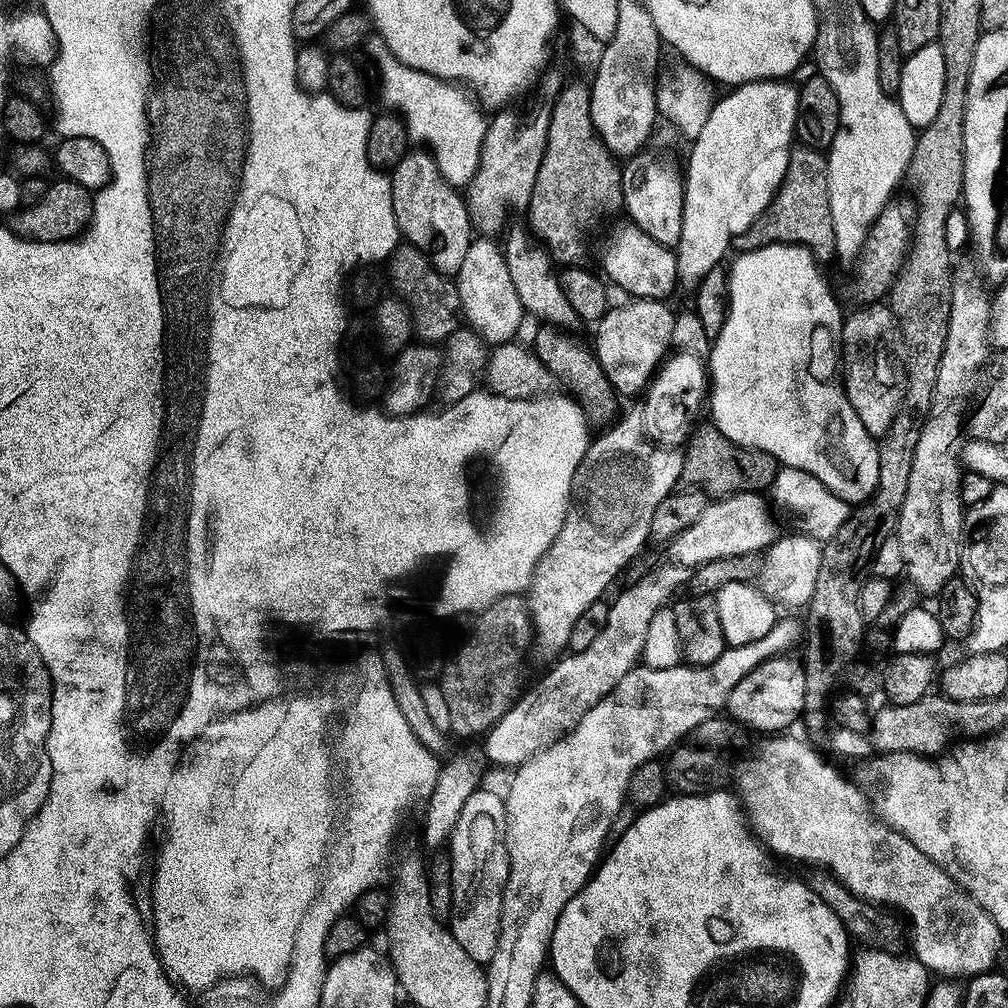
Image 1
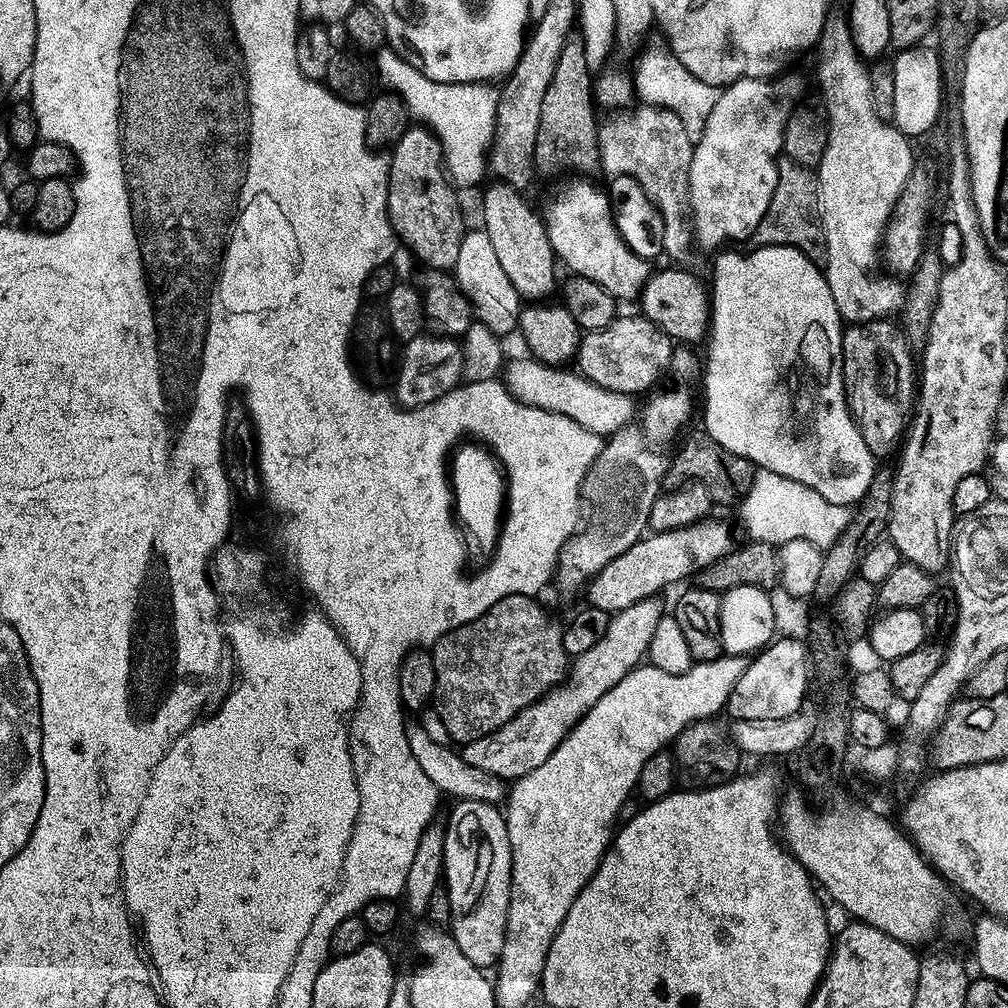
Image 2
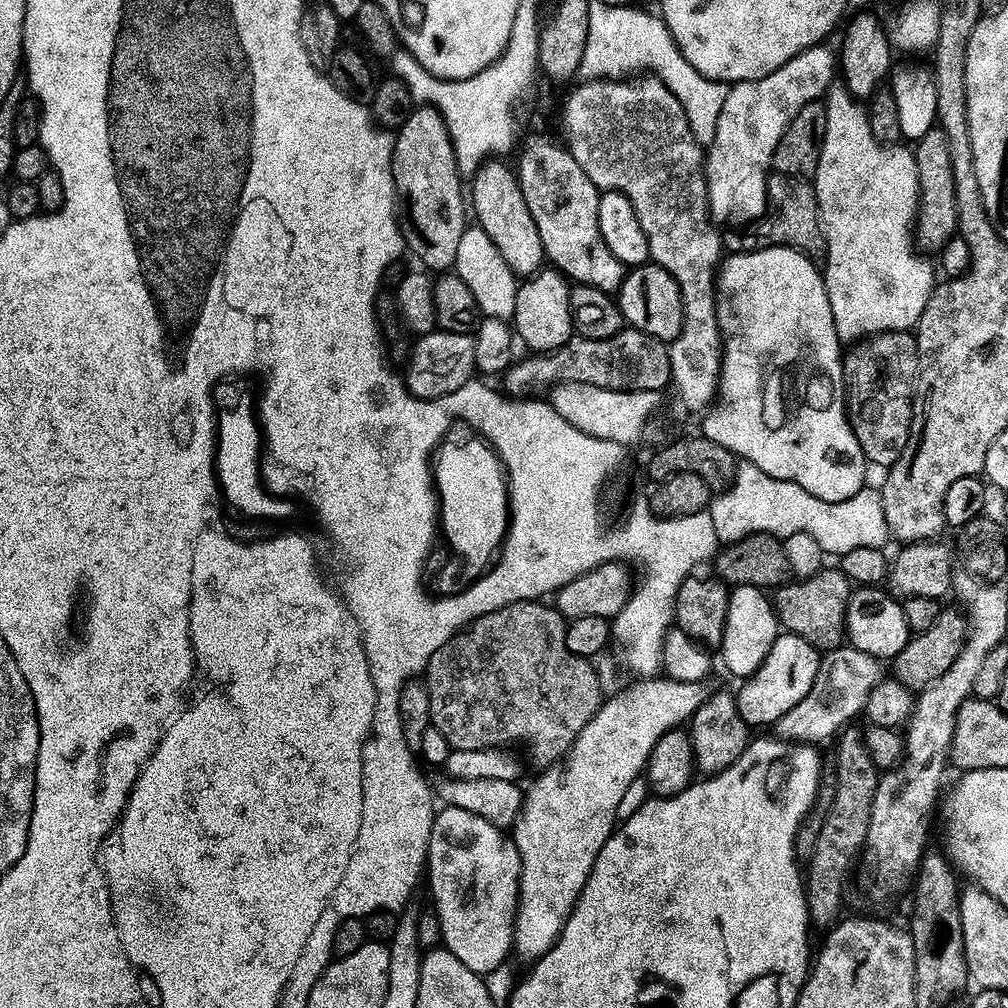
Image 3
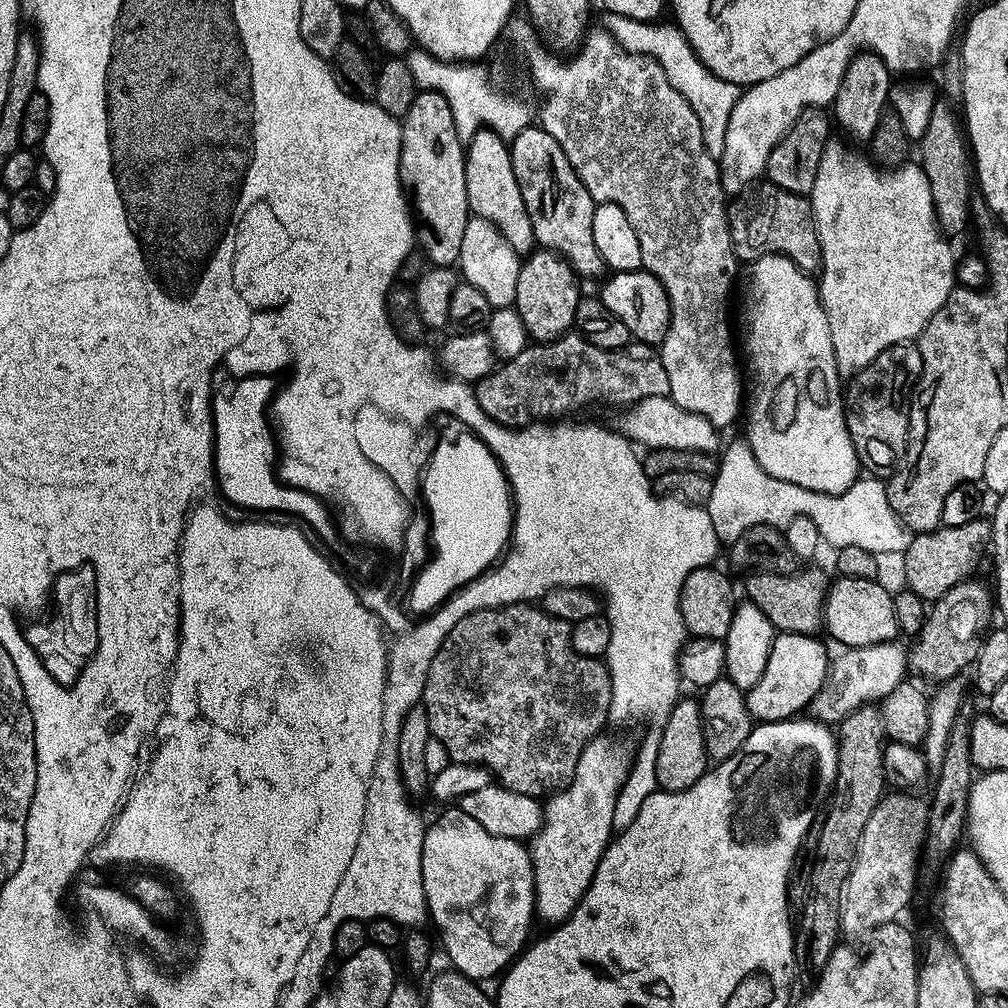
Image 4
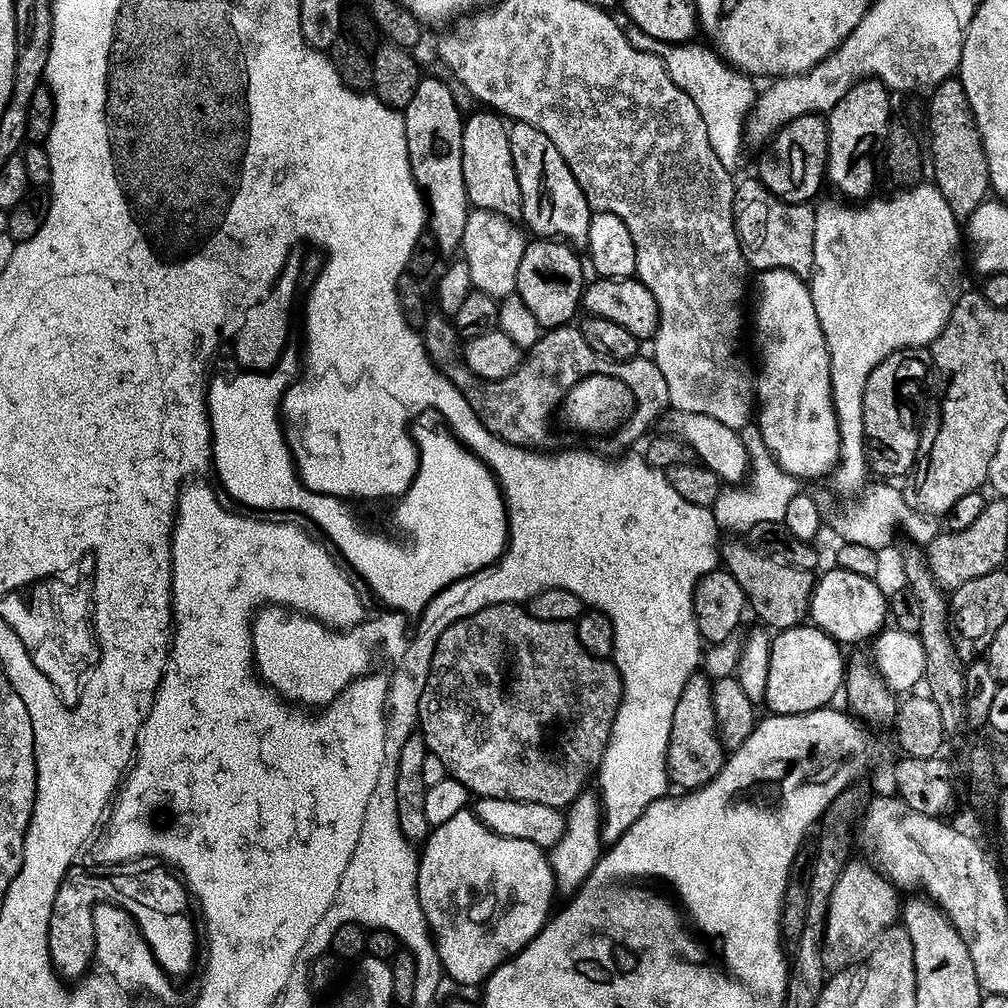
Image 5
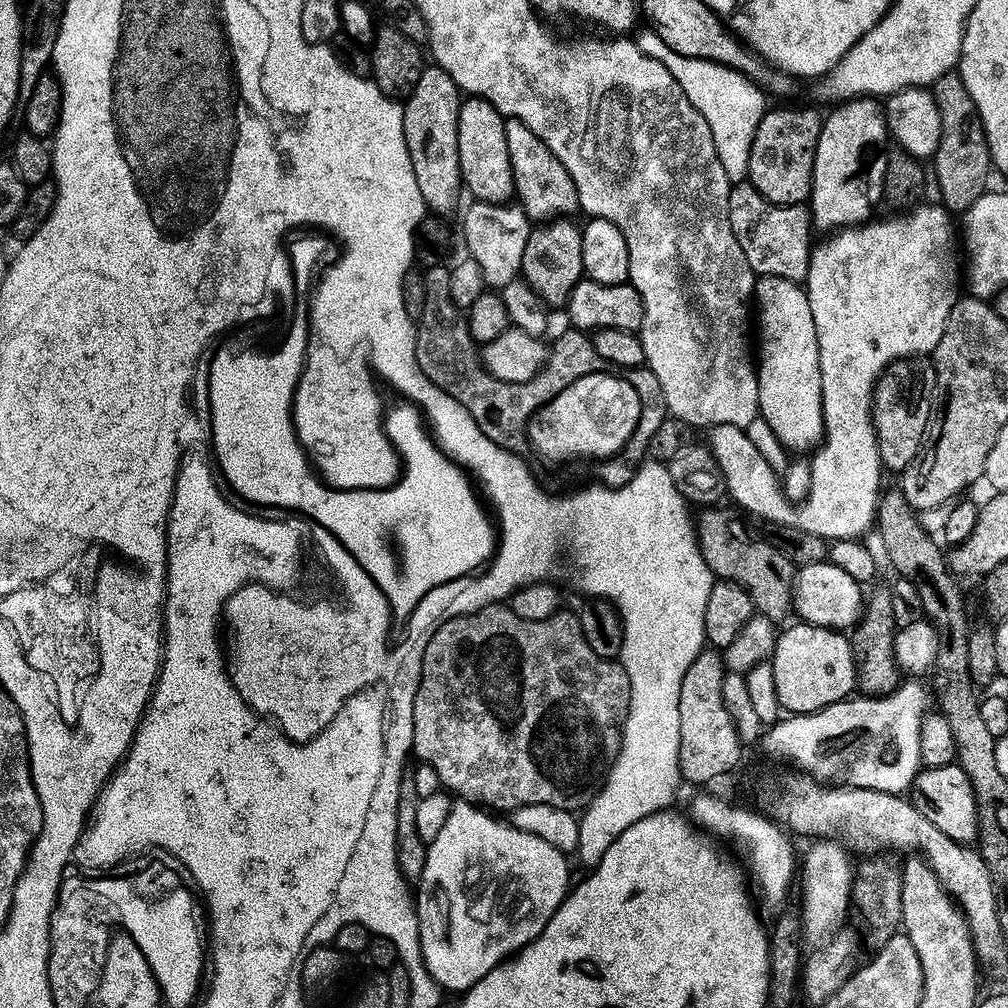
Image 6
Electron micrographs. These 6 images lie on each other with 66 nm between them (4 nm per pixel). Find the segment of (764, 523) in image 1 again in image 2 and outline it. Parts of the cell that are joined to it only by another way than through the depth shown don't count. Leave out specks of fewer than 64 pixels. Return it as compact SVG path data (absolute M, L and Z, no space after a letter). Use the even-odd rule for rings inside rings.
M711 520L691 524L689 528L645 535L589 580L586 585L587 603L609 614L626 610L642 599L655 597L659 588L676 584L687 576L695 577L703 568L709 568L714 562L718 562L718 558L732 551L734 541L726 525Z

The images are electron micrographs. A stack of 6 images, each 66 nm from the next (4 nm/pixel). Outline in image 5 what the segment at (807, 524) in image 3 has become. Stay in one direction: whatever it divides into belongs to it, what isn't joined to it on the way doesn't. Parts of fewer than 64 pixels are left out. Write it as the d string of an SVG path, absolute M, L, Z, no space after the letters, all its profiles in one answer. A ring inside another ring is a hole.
M749 422L738 431L749 459L748 488L730 486L721 489L711 508L717 527L721 531L728 530L732 532L730 534L746 534L758 522L782 522L790 500L800 492L799 479L783 471L778 466L776 459L770 454L769 448L762 438L761 430L757 423ZM884 480L869 483L858 496L858 501L850 507L836 522L836 530L845 543L855 542L860 546L870 546L878 551L884 546L893 543L893 536L899 525L910 537L911 543L916 546L927 546L942 530L941 519L934 515L924 515L921 512L912 512L905 502L903 491L897 486Z

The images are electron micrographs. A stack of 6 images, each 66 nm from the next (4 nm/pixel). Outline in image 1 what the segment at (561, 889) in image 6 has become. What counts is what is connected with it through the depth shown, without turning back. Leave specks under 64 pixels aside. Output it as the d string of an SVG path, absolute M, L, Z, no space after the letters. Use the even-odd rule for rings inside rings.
M477 790L466 799L450 841L453 872L450 931L458 946L481 966L487 965L498 946L504 883L508 881L508 855L502 831L505 826L504 796Z

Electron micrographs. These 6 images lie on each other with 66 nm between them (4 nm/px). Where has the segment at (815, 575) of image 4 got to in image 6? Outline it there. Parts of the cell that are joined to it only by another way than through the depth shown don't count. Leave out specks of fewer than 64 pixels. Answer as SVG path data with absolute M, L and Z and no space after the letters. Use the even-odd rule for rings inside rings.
M705 507L701 511L704 513L695 517L696 541L700 544L702 558L713 577L742 586L742 590L750 594L753 609L759 615L780 622L794 608L794 565L781 554L773 541L771 544L768 540L751 536L747 526L740 521L739 511L731 512L724 507Z

